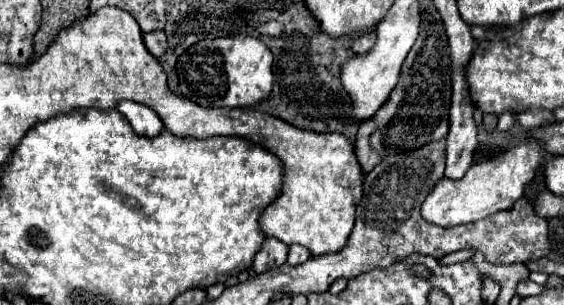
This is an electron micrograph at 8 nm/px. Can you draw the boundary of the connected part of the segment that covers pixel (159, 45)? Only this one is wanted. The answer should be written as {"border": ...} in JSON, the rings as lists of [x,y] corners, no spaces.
{"border":[[[153,31],[153,33],[145,33],[143,35],[143,41],[145,41],[145,47],[149,49],[149,53],[153,53],[155,57],[163,57],[169,49],[167,45],[167,37],[165,37],[165,31]]]}

